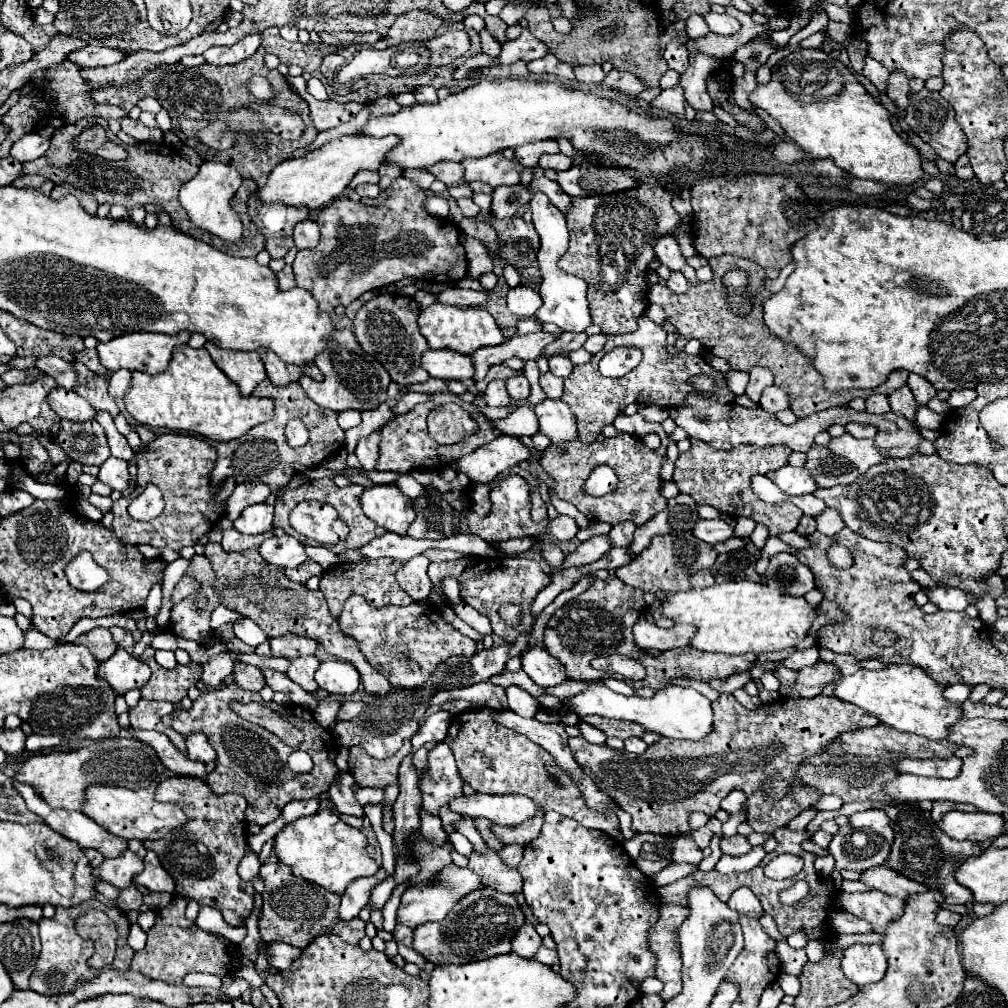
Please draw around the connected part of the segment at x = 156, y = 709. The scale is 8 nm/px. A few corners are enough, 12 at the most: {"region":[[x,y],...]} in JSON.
{"region":[[139,700],[129,712],[133,728],[167,734],[161,718],[175,708],[171,702]]}

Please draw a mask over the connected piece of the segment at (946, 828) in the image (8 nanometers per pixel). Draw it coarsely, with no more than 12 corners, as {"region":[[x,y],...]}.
{"region":[[947,812],[937,826],[953,840],[983,842],[1003,834],[1003,818]]}

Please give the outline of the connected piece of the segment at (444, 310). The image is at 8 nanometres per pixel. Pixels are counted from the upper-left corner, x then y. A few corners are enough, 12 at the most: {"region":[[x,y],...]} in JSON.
{"region":[[483,308],[421,310],[429,348],[471,354],[505,340]]}

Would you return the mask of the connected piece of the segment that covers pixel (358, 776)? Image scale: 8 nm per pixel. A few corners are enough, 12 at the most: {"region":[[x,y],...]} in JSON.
{"region":[[411,740],[375,760],[359,746],[349,748],[349,772],[361,786],[385,788],[397,780]]}

